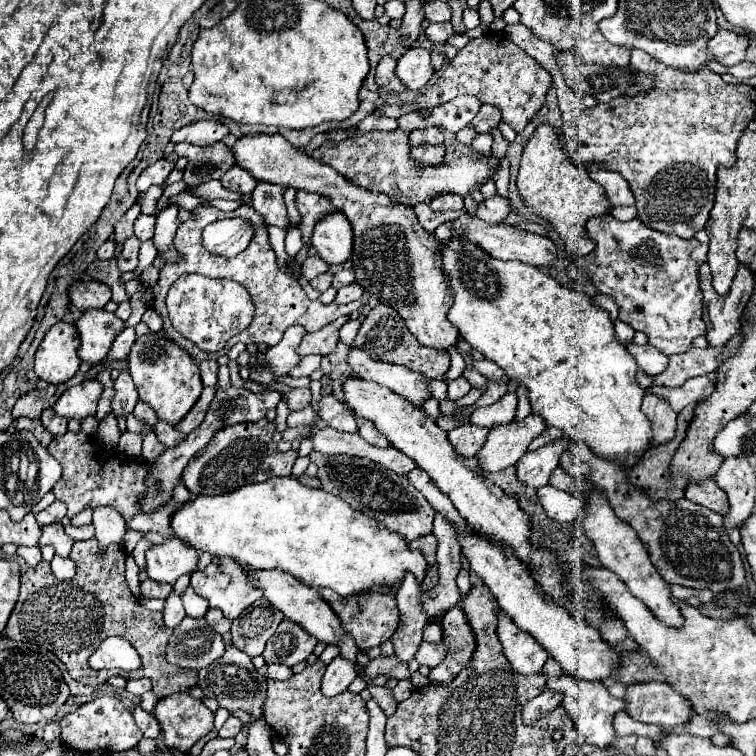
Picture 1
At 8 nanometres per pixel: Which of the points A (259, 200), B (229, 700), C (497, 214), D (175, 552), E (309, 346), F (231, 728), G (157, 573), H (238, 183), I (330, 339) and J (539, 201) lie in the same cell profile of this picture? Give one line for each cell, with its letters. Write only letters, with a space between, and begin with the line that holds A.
A
B
C
D G
E I
F
H
J

